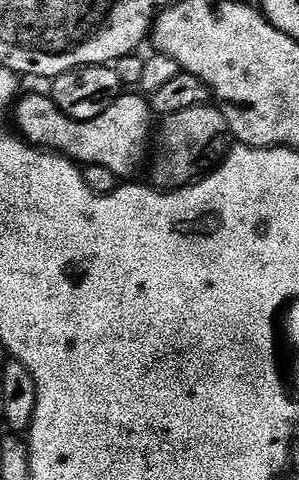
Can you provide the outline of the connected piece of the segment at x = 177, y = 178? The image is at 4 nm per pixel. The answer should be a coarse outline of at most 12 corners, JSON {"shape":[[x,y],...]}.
{"shape":[[221,107],[161,117],[149,183],[187,188],[232,144]]}

